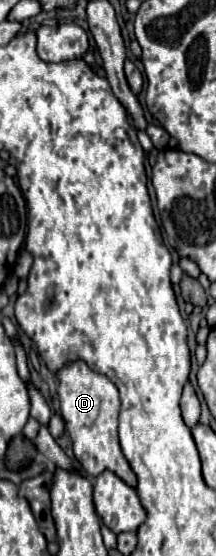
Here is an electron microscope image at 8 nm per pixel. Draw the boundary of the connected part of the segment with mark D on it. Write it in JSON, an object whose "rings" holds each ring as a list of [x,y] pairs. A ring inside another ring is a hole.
{"rings":[[[75,361],[63,367],[57,373],[59,379],[59,401],[61,401],[61,415],[65,419],[65,427],[69,431],[71,423],[71,441],[75,459],[81,463],[87,475],[97,477],[103,471],[113,471],[121,477],[127,485],[137,485],[137,475],[133,473],[131,465],[127,463],[118,437],[119,393],[117,387],[101,373],[91,371],[83,361]]]}

